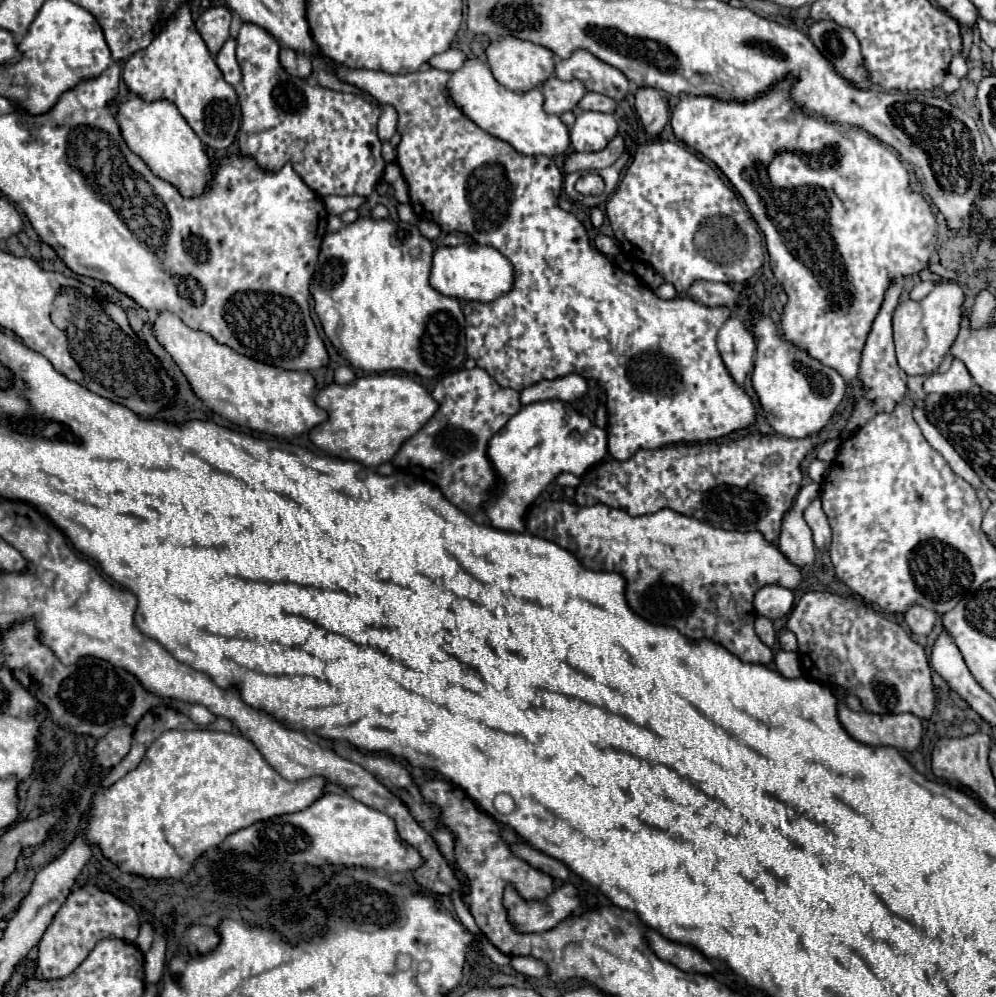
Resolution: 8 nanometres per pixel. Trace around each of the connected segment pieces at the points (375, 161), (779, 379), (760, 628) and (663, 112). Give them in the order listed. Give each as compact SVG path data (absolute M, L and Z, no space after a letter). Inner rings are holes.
M242 23L238 35L236 57L242 69L240 81L240 109L242 109L242 125L238 131L238 147L240 153L252 157L258 169L276 173L286 163L292 163L292 169L302 177L302 181L320 197L326 195L364 195L368 197L378 185L384 173L384 159L380 153L382 141L378 139L376 123L380 117L380 107L374 101L364 99L354 93L340 93L324 87L308 85L306 79L298 79L288 75L278 63L278 41L258 25Z
M762 315L758 325L754 327L754 333L758 333L758 347L754 359L752 385L768 423L774 427L776 433L790 439L806 439L814 433L820 433L832 419L840 401L844 399L844 379L832 367L822 365L820 361L812 359L806 351L786 343L778 335L776 325L770 317Z
M756 617L756 635L760 637L760 641L768 647L774 647L776 643L776 633L772 627L772 621L766 617Z
M638 87L636 89L636 111L638 117L650 135L658 135L668 123L668 103L662 99L660 91L654 87Z

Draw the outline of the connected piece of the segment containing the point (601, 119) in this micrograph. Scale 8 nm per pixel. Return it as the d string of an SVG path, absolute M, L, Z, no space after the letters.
M582 111L570 127L570 143L576 151L602 151L616 135L618 123L614 115L600 111Z

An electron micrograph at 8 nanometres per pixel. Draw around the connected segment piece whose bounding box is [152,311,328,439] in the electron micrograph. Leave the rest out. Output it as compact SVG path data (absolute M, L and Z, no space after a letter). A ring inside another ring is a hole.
M170 311L154 315L152 333L186 375L194 395L202 399L208 409L240 427L292 439L294 435L308 433L328 417L326 411L314 403L316 381L308 371L278 369L240 355L228 345L214 341L208 333L190 329Z

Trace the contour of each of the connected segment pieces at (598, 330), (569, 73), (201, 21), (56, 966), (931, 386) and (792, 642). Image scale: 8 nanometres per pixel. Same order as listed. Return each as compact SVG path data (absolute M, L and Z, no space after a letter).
M340 67L336 75L348 83L354 83L356 87L368 91L372 97L376 97L380 103L390 103L398 111L398 131L402 135L402 141L396 149L396 161L402 169L402 175L408 183L408 195L410 195L410 205L414 209L414 215L420 221L434 221L444 233L460 231L466 235L472 235L472 239L480 245L492 245L498 249L514 267L514 285L508 293L500 295L498 299L490 303L482 301L468 301L464 303L464 315L466 315L466 351L468 357L476 361L480 369L486 369L498 385L510 387L516 391L522 391L528 385L534 385L542 379L556 379L568 373L580 373L586 379L596 379L604 389L606 389L605 407L608 409L608 453L618 459L626 461L630 459L638 449L658 449L670 443L706 443L714 441L720 437L726 437L734 431L746 429L754 425L756 421L756 407L750 399L750 395L736 385L736 381L730 377L726 365L720 361L720 353L716 349L716 335L718 329L730 319L730 315L738 309L738 305L724 305L724 307L708 307L702 305L690 297L676 297L676 299L660 299L646 283L642 285L640 279L634 273L622 271L612 259L608 259L604 253L600 253L596 247L590 245L588 233L584 225L572 215L566 213L558 207L558 195L562 189L562 173L558 171L556 163L550 157L544 155L522 155L518 153L510 143L492 137L490 133L482 131L476 123L472 123L468 117L462 115L462 111L454 105L448 103L444 91L446 91L446 81L450 79L450 73L438 71L438 69L428 69L428 71L416 71L416 73L406 73L406 75L392 75L392 73L382 73L382 71L366 71L366 69L346 69Z
M578 49L568 59L558 61L554 73L558 79L564 81L580 79L586 85L586 91L608 95L618 103L628 95L630 89L630 81L622 71L600 61L584 49Z
M212 5L208 7L198 19L196 19L196 29L202 35L208 51L216 55L224 41L230 37L230 21L232 13L224 5Z
M84 885L68 895L60 911L54 915L52 923L48 925L44 937L38 945L38 963L36 963L36 977L38 979L62 979L70 975L94 949L94 945L102 939L122 939L126 943L134 943L138 937L140 921L136 911L114 897L108 891L100 891L94 885Z
M954 359L952 367L946 373L932 373L926 381L924 381L924 391L926 393L962 393L968 391L974 385L968 369L964 367L962 361Z
M782 629L782 633L780 633L780 647L782 647L784 651L798 651L796 637L794 637L794 633L792 633L792 631Z

